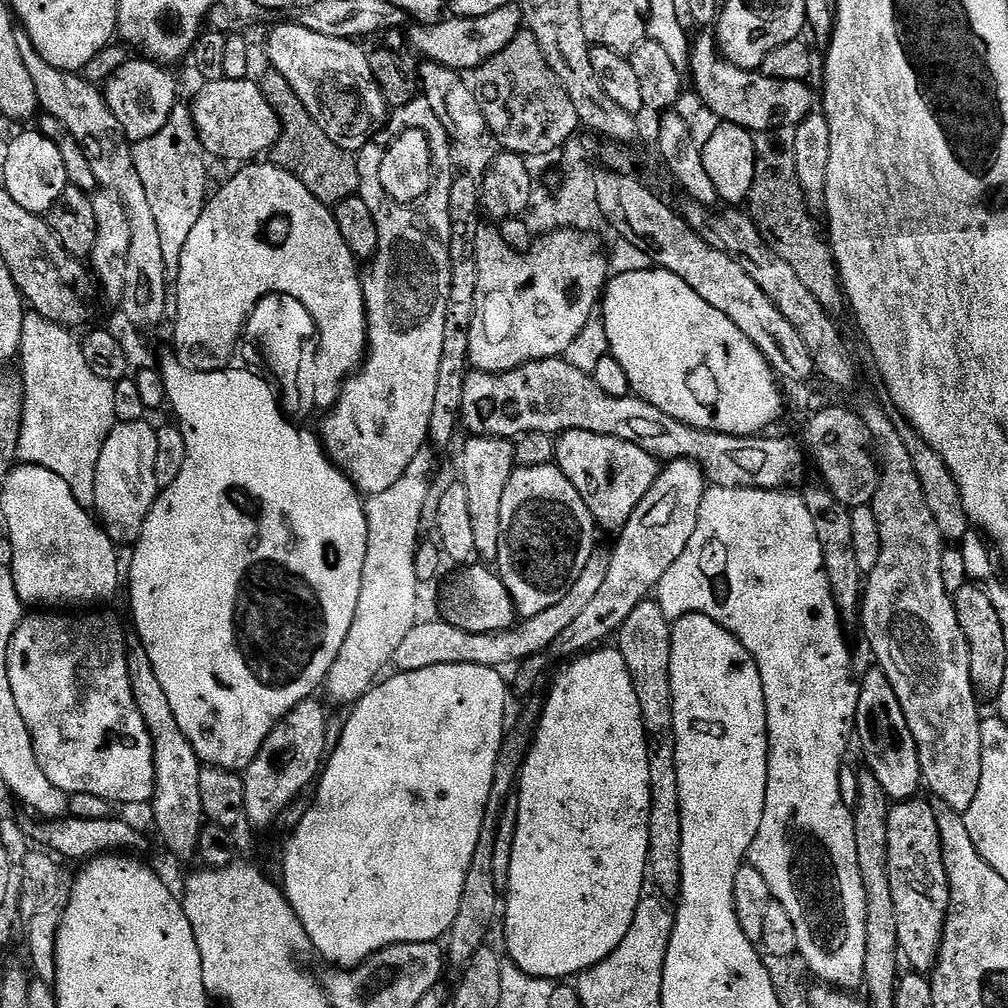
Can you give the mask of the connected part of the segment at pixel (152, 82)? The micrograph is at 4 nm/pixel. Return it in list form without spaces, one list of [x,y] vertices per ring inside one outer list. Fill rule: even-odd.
[[[147,58],[128,60],[108,80],[108,85],[103,85],[104,101],[110,106],[114,118],[128,135],[129,141],[135,142],[154,138],[162,126],[166,126],[166,118],[176,109],[176,80],[171,76],[165,65]]]

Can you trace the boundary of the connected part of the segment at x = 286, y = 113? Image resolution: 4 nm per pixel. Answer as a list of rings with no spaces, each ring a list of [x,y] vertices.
[[[272,70],[265,80],[259,81],[259,86],[280,119],[280,137],[270,153],[271,163],[294,174],[294,178],[298,178],[298,182],[302,182],[302,186],[306,186],[306,190],[310,190],[310,194],[314,194],[314,198],[323,204],[335,206],[357,195],[360,191],[360,175],[356,156],[326,138],[326,130],[322,130],[318,122],[310,118],[306,106],[302,106],[302,98],[294,94],[290,82]]]

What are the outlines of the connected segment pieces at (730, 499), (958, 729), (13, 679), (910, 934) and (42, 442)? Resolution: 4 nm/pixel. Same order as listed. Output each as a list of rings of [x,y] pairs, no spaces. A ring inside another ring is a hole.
[[[709,487],[702,498],[702,510],[698,510],[698,526],[694,526],[694,535],[690,542],[686,542],[686,550],[682,550],[678,562],[674,562],[674,566],[670,566],[666,574],[662,574],[662,582],[658,582],[654,599],[662,606],[662,614],[666,614],[670,622],[690,614],[702,614],[718,622],[718,626],[722,626],[730,634],[734,634],[738,642],[742,642],[742,646],[758,666],[768,711],[768,781],[762,826],[758,826],[758,834],[748,852],[748,860],[756,867],[758,874],[766,878],[766,886],[770,886],[773,900],[786,906],[786,914],[790,914],[790,922],[794,922],[794,930],[798,933],[796,951],[808,963],[809,973],[820,979],[817,981],[837,990],[856,990],[852,988],[859,989],[864,983],[866,966],[866,890],[862,886],[862,870],[858,870],[858,846],[854,843],[852,808],[842,802],[838,778],[840,769],[846,764],[844,755],[848,752],[848,743],[853,743],[854,740],[860,686],[857,677],[852,677],[852,656],[848,653],[847,642],[844,641],[845,625],[832,597],[828,575],[824,569],[822,546],[818,542],[818,530],[814,530],[814,518],[810,518],[810,510],[806,510],[803,495],[795,496],[788,491],[792,490]]]
[[[893,446],[888,457],[883,457],[880,488],[871,505],[880,527],[880,557],[878,566],[867,573],[862,597],[862,621],[868,644],[876,655],[875,663],[890,678],[894,694],[906,714],[906,726],[914,734],[918,750],[920,774],[926,788],[935,799],[963,814],[970,810],[978,795],[978,782],[982,779],[982,713],[976,709],[978,697],[970,682],[970,650],[968,640],[958,626],[958,614],[953,597],[942,582],[940,553],[942,537],[926,506],[922,482],[914,470],[907,451]]]
[[[44,610],[39,614],[25,615],[20,624],[16,628],[16,633],[12,636],[12,641],[8,643],[8,673],[10,674],[10,690],[14,690],[14,702],[18,704],[18,714],[22,716],[22,722],[28,727],[28,734],[32,739],[32,749],[38,760],[38,766],[42,768],[42,774],[46,774],[46,778],[50,778],[50,782],[54,782],[54,786],[58,786],[58,790],[62,790],[65,794],[94,794],[103,800],[111,800],[113,805],[120,804],[144,804],[147,805],[151,801],[154,794],[154,760],[152,758],[152,743],[148,740],[148,731],[146,724],[142,722],[142,718],[138,714],[138,710],[134,706],[134,694],[130,690],[130,676],[128,674],[128,658],[126,655],[126,643],[124,644],[124,632],[116,624],[111,624],[108,620],[99,620],[96,616],[76,616],[80,614],[57,614],[52,610]]]
[[[913,798],[893,803],[888,810],[888,865],[890,866],[890,891],[894,897],[894,914],[898,914],[898,942],[901,957],[907,967],[921,974],[931,973],[936,967],[940,943],[944,933],[944,919],[948,913],[948,879],[942,862],[942,842],[938,822],[931,803]]]
[[[31,310],[25,311],[22,322],[22,342],[20,343],[20,355],[18,357],[18,371],[24,382],[24,413],[22,414],[22,430],[18,438],[18,457],[23,463],[37,464],[54,474],[58,474],[58,478],[62,478],[62,482],[66,482],[66,486],[70,486],[76,501],[84,508],[91,509],[94,505],[94,478],[96,477],[98,454],[102,454],[102,446],[106,442],[106,438],[118,423],[114,414],[114,384],[113,381],[106,378],[98,378],[98,374],[94,374],[94,370],[90,370],[90,366],[86,363],[86,354],[82,354],[80,349],[81,341],[75,340],[72,336],[75,335],[69,329],[42,318],[42,314]]]

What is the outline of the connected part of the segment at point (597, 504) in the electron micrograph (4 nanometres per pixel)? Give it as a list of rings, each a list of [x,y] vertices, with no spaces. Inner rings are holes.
[[[570,430],[555,437],[556,467],[566,474],[566,478],[578,490],[582,502],[590,510],[601,529],[611,534],[619,533],[624,523],[634,514],[638,502],[654,486],[657,476],[662,471],[661,461],[650,455],[642,446],[626,442],[622,438],[594,434],[586,430]]]

